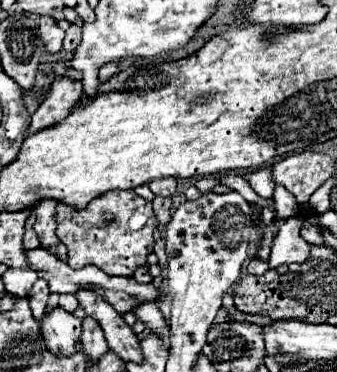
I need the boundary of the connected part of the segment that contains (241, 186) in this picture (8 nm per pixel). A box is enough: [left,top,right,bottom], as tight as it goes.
[221,174,275,211]

